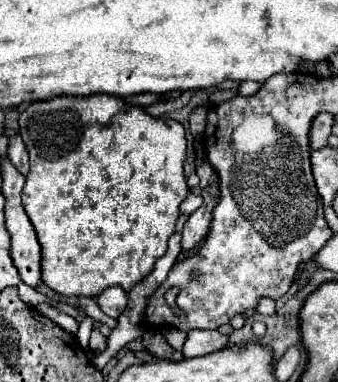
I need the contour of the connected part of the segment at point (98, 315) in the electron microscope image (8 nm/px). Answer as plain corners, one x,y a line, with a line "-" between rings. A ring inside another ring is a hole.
77,298
77,300
79,300
79,308
81,308
87,316
91,316
93,322
103,322
103,324
107,324
111,330
117,326
117,320
105,316
105,314
101,312
101,308
95,304
95,300
89,300
89,298

